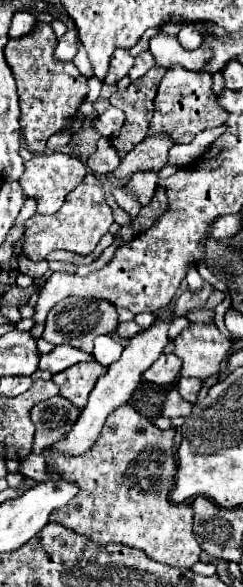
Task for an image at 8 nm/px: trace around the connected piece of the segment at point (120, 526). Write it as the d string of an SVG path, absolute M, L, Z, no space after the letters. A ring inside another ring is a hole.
M123 404L107 416L95 446L91 446L85 454L79 456L63 456L55 450L47 460L47 472L57 472L61 480L73 482L81 490L81 494L77 494L73 502L53 512L53 518L49 522L57 522L77 534L83 534L95 544L123 544L129 548L143 550L149 558L169 566L191 568L195 562L199 562L201 546L197 544L191 530L193 508L187 504L173 504L169 500L169 492L173 488L177 472L175 430L159 430L147 418L143 418L133 406Z

